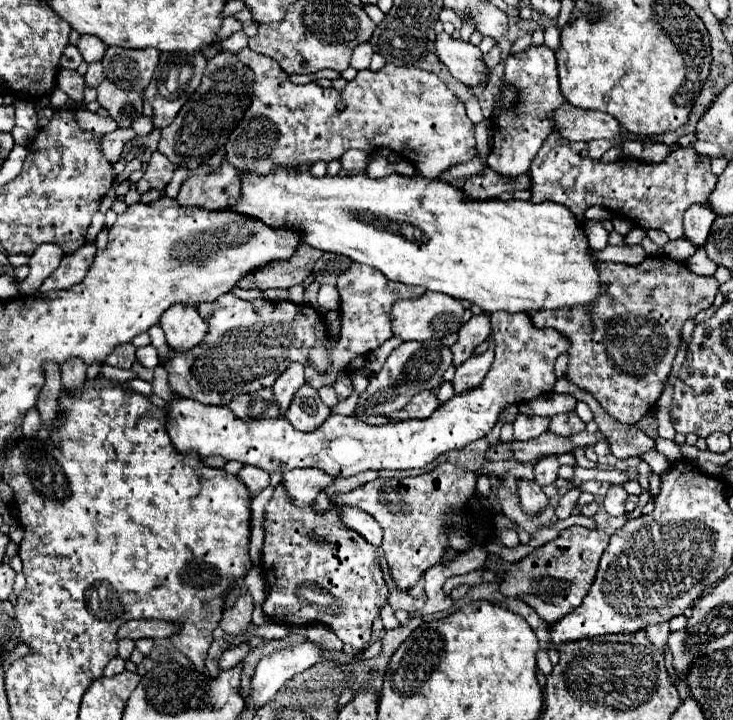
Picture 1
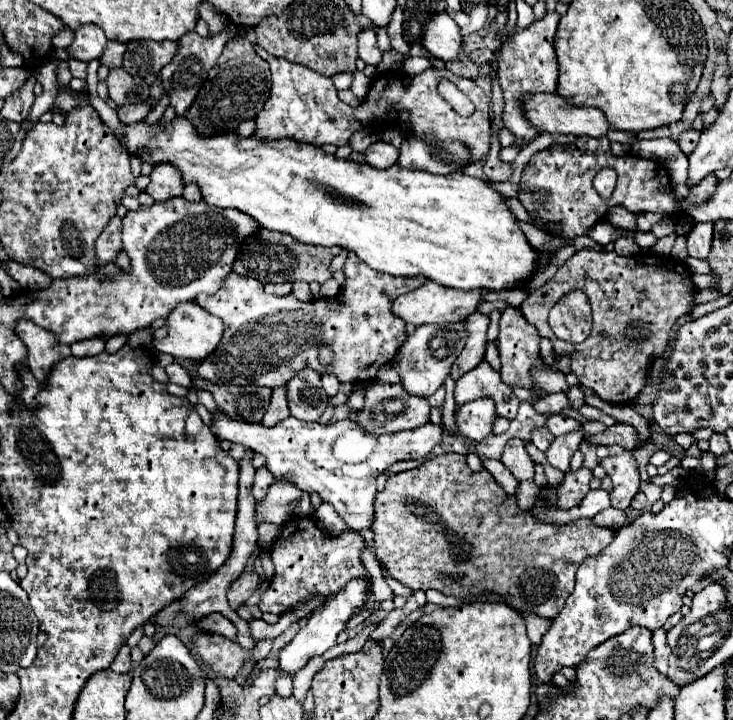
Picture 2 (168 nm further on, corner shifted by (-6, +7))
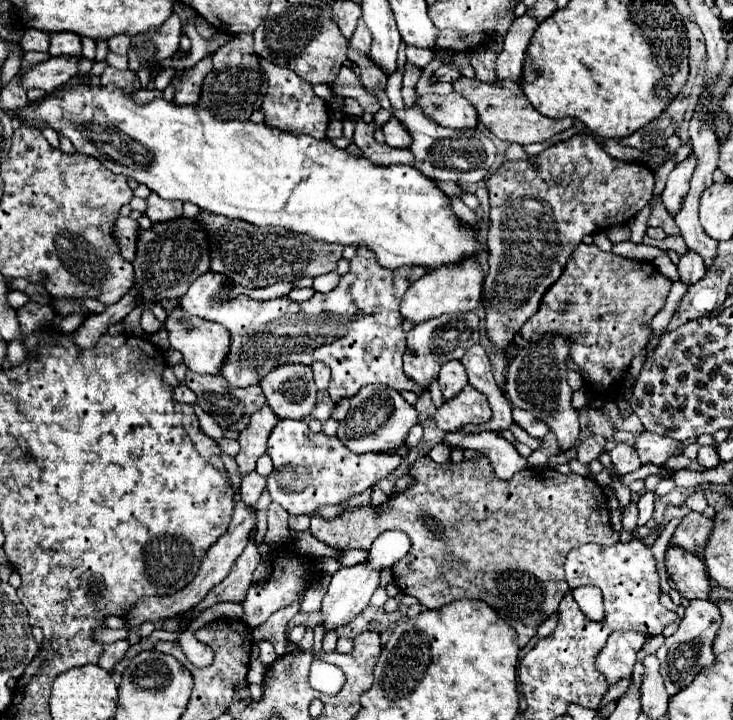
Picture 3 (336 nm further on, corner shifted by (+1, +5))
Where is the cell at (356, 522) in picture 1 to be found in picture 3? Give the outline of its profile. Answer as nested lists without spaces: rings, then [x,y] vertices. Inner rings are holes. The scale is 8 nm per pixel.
[[[279,420],[269,436],[267,454],[273,460],[273,472],[267,476],[267,490],[273,502],[281,504],[289,514],[311,514],[327,504],[343,504],[377,484],[403,462],[409,446],[403,444],[393,452],[355,454],[337,436],[313,434],[299,420]]]

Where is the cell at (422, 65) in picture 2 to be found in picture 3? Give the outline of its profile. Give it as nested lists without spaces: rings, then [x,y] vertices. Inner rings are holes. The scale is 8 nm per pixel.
[[[461,76],[457,82],[453,82],[453,90],[463,94],[475,108],[479,114],[479,120],[501,140],[507,142],[517,142],[517,144],[531,144],[531,142],[545,142],[551,140],[555,134],[565,132],[573,126],[575,118],[545,118],[543,114],[539,114],[531,102],[525,98],[523,90],[519,84],[511,82],[511,80],[503,80],[503,82],[495,82],[495,84],[485,84],[477,78],[467,78]]]

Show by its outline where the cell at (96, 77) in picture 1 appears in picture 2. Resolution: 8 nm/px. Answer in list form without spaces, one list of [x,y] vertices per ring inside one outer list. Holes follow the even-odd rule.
[[[108,42],[108,48],[102,54],[100,62],[106,64],[108,68],[120,68],[124,52],[126,52],[126,44],[122,44],[122,42]]]

